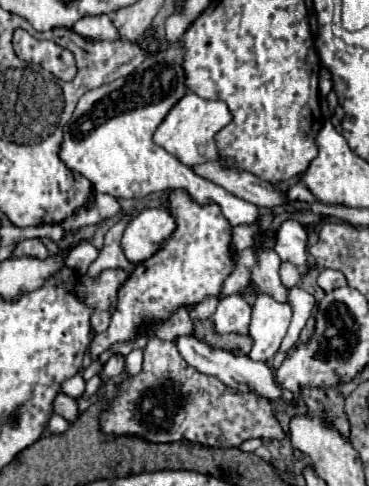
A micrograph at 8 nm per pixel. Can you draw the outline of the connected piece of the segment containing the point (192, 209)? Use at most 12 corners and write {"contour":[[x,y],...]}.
{"contour":[[172,190],[176,228],[128,278],[88,354],[218,296],[234,270],[218,206]]}

